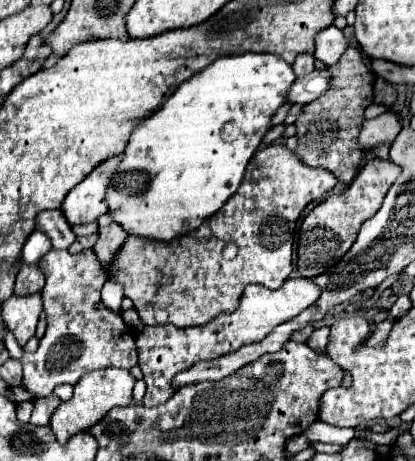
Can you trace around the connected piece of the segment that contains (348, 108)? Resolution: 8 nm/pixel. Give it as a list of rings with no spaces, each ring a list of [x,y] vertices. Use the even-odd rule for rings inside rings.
[[[348,46],[348,50],[342,54],[342,58],[328,68],[330,72],[330,88],[326,94],[322,94],[318,100],[306,104],[296,118],[296,138],[298,146],[294,154],[312,168],[324,168],[332,172],[340,184],[348,186],[362,160],[366,158],[368,150],[358,146],[358,134],[364,124],[364,110],[374,102],[372,86],[374,86],[374,72],[366,68],[362,54]]]

